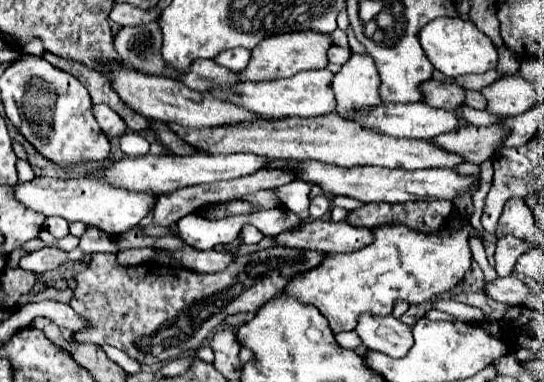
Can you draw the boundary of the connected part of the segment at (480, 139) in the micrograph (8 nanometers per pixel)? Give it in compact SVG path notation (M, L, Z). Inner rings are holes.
M460 127L450 133L442 133L432 139L444 151L460 155L464 161L482 165L496 153L496 141L500 141L500 129L496 127Z

